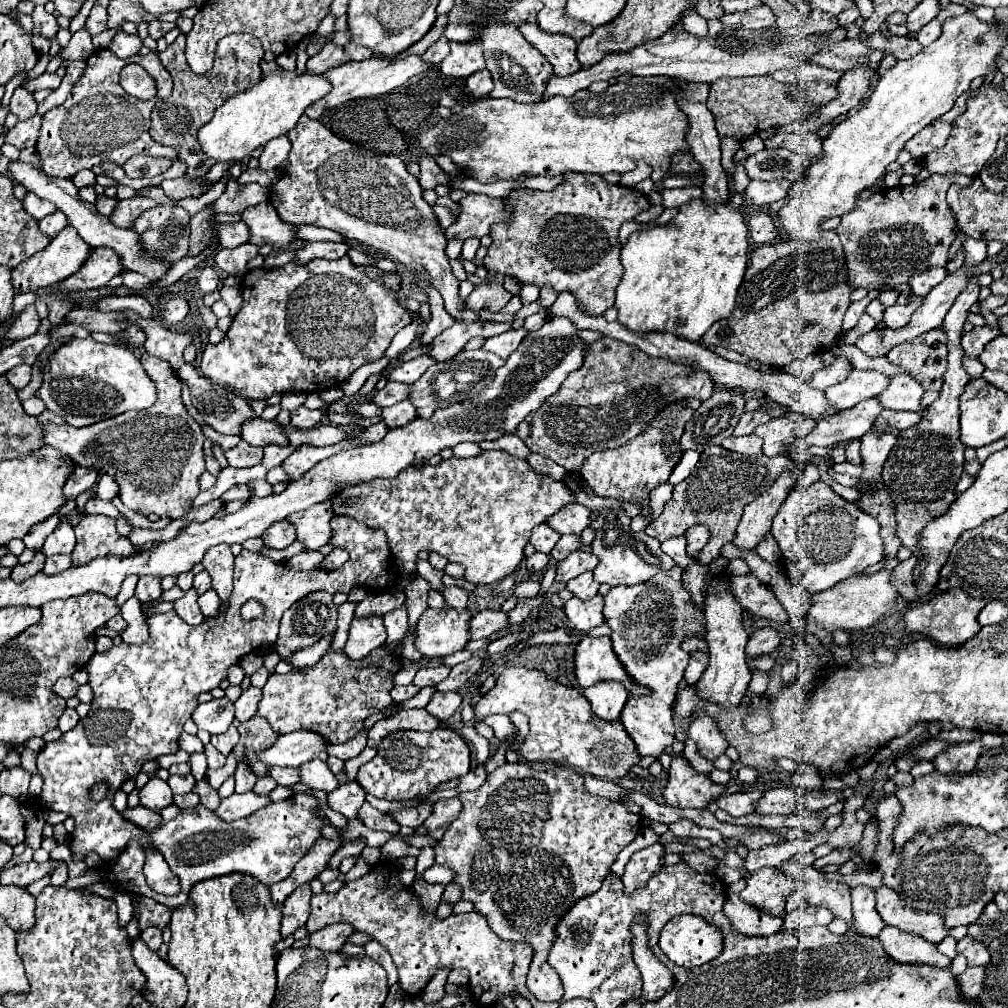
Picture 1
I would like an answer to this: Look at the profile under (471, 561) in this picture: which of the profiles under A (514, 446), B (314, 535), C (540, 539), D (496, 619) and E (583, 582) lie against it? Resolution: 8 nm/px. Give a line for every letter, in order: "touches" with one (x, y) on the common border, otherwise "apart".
A: touches (505, 451)
B: touches (333, 508)
C: touches (533, 528)
D: apart
E: apart

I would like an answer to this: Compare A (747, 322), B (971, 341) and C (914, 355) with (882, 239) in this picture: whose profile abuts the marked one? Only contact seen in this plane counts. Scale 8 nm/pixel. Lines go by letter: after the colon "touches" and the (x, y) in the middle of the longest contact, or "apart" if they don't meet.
A: touches (844, 258)
B: apart
C: apart

